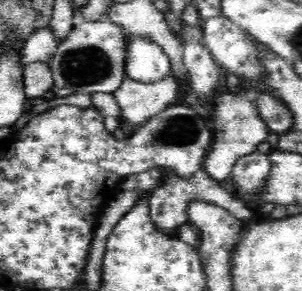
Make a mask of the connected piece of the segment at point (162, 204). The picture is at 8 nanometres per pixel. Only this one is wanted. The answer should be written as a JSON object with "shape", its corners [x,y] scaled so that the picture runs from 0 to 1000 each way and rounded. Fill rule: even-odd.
{"shape":[[[662,581],[656,595],[646,595],[629,619],[589,608],[583,595],[556,595],[553,605],[540,605],[533,629],[497,656],[493,674],[493,718],[497,749],[530,790],[570,790],[596,773],[623,763],[619,756],[619,708],[629,684],[662,684],[715,708],[745,715],[775,749],[801,756],[834,749],[851,729],[838,715],[818,708],[801,694],[801,684],[788,680],[775,667],[765,670],[715,622],[702,619],[702,608],[689,595],[675,591],[675,581]]]}

